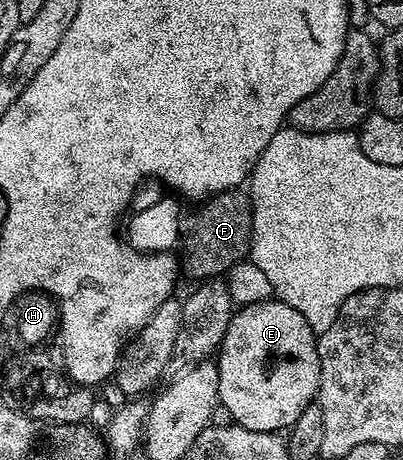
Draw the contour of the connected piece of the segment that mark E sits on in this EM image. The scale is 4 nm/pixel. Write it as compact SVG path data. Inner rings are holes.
M272 299L242 306L232 312L225 339L219 344L219 403L232 422L258 433L290 430L301 419L301 411L316 400L319 391L319 343L317 334L305 323L301 311L293 311L284 301Z

